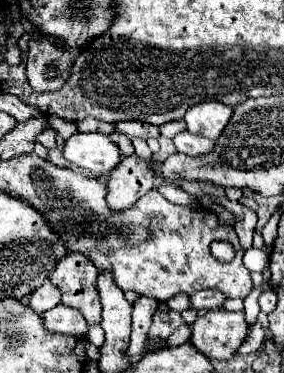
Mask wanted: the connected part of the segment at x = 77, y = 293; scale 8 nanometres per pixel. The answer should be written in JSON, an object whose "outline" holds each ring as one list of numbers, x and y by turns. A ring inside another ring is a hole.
{"outline":[[65,254,51,274,53,284,61,290,61,302,81,310,87,324,101,322,101,302,97,292,97,268,81,254]]}

